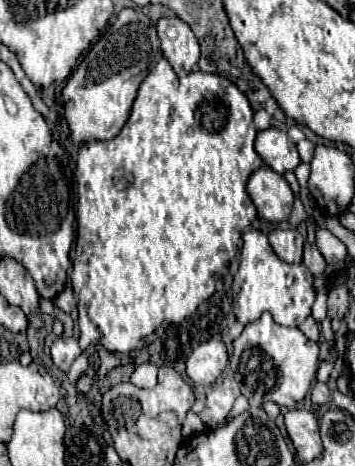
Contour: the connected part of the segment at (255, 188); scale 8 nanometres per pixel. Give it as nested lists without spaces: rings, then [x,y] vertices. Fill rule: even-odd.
[[[259,167],[247,181],[247,193],[265,221],[285,221],[293,207],[293,191],[283,175]]]

